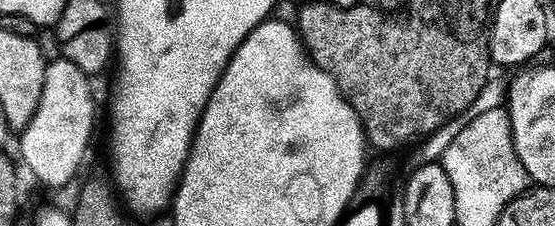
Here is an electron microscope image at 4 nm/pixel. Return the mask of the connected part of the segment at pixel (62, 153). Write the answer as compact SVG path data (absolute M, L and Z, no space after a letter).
M60 56L47 63L37 112L17 138L24 164L37 181L47 186L65 185L78 172L87 154L91 129L95 126L95 98L91 95L91 82L92 79L67 58Z

